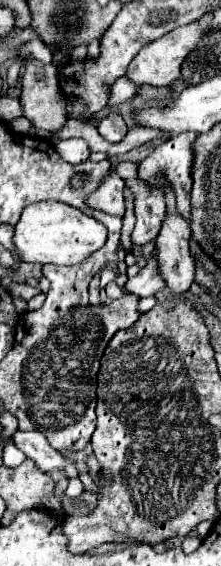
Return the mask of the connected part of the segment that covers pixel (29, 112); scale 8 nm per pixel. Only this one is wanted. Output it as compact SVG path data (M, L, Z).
M28 57L28 59L26 59L26 73L24 73L24 77L22 77L20 83L22 83L20 103L22 103L22 107L24 107L26 119L28 119L34 127L38 127L38 129L42 129L42 131L48 131L46 139L52 139L50 135L58 133L58 131L64 127L66 119L68 119L66 107L64 107L64 103L60 103L58 69L56 69L52 63L46 63L46 65L44 65L44 63Z

